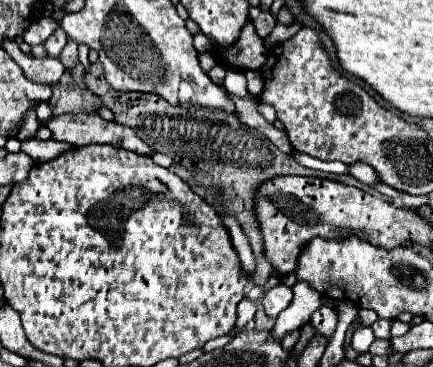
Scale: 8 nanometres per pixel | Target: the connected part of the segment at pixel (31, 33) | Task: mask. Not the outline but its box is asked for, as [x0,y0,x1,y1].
[23,16,59,46]

